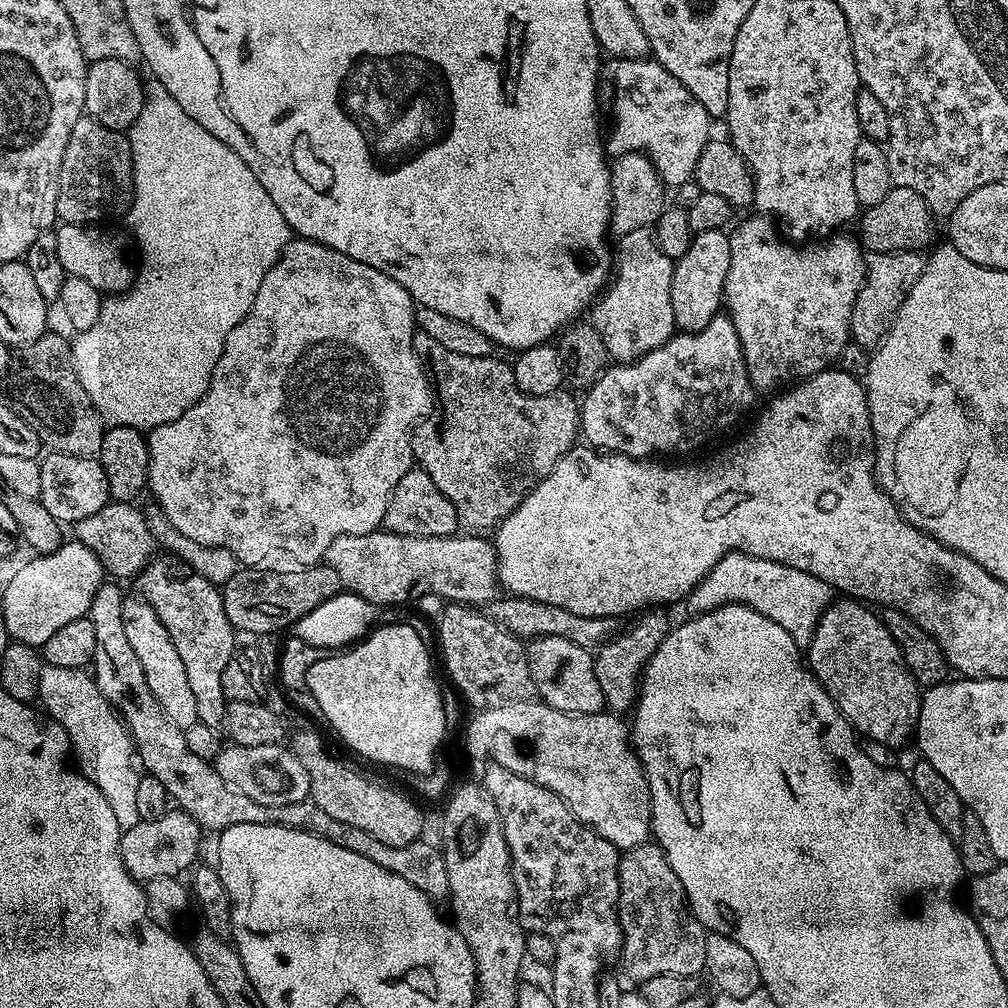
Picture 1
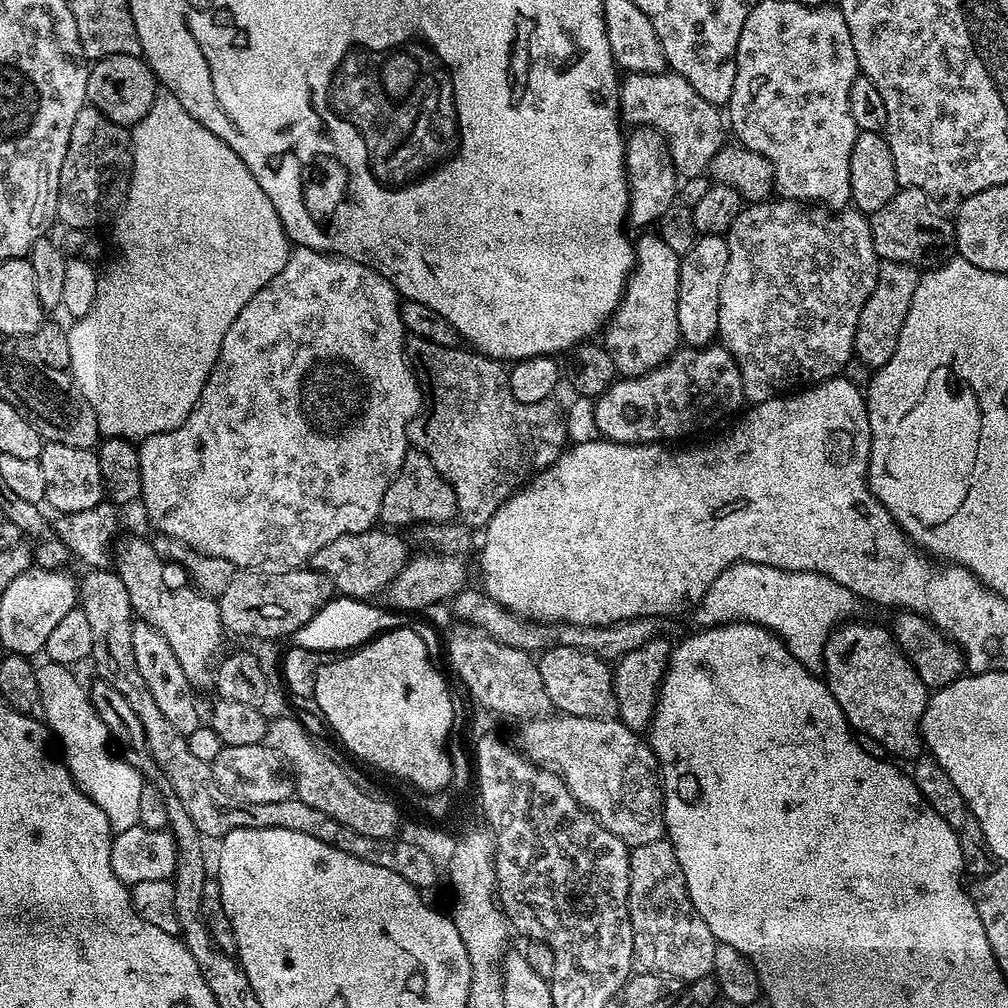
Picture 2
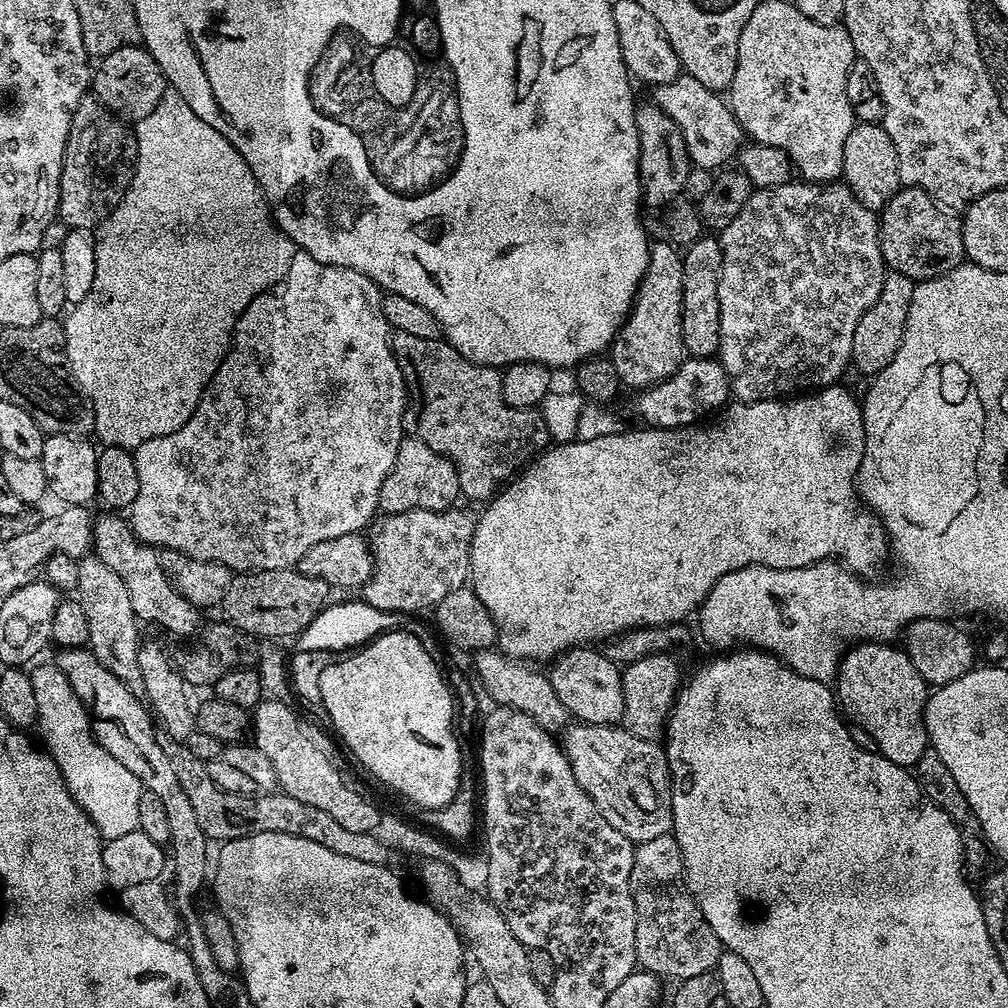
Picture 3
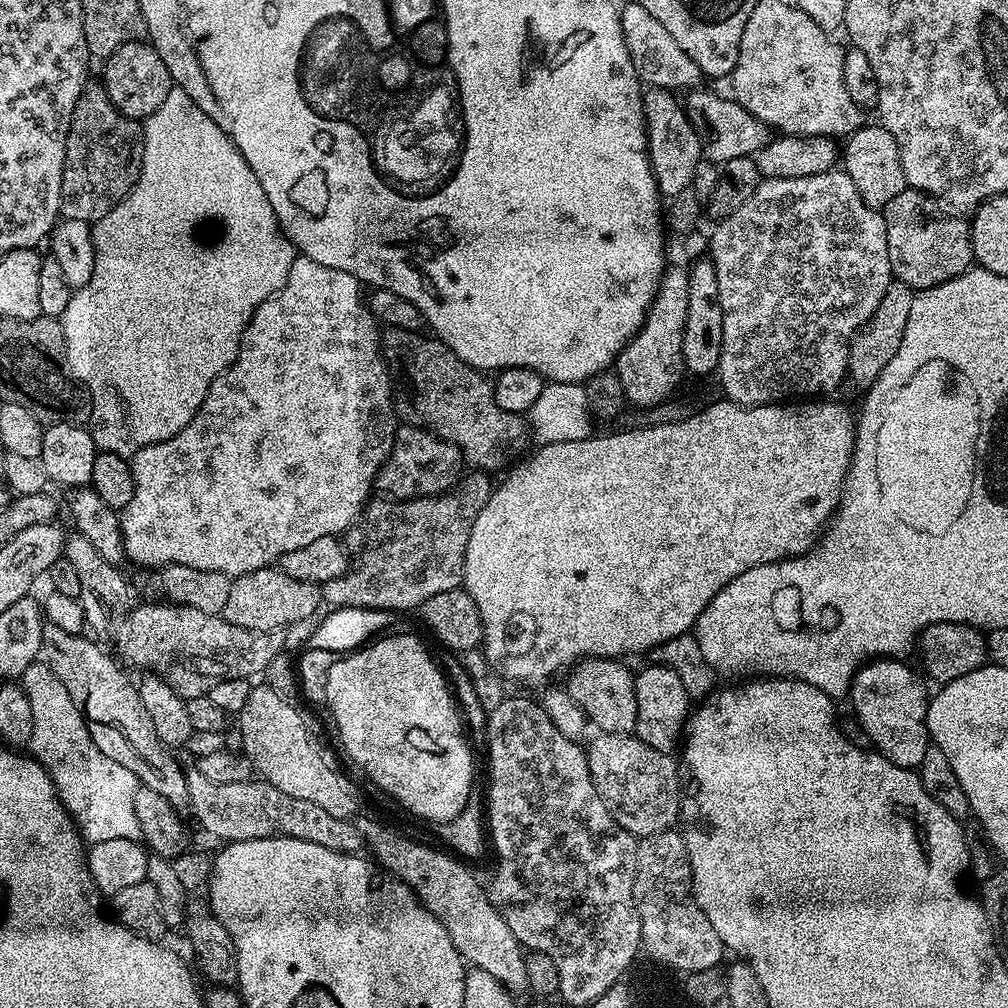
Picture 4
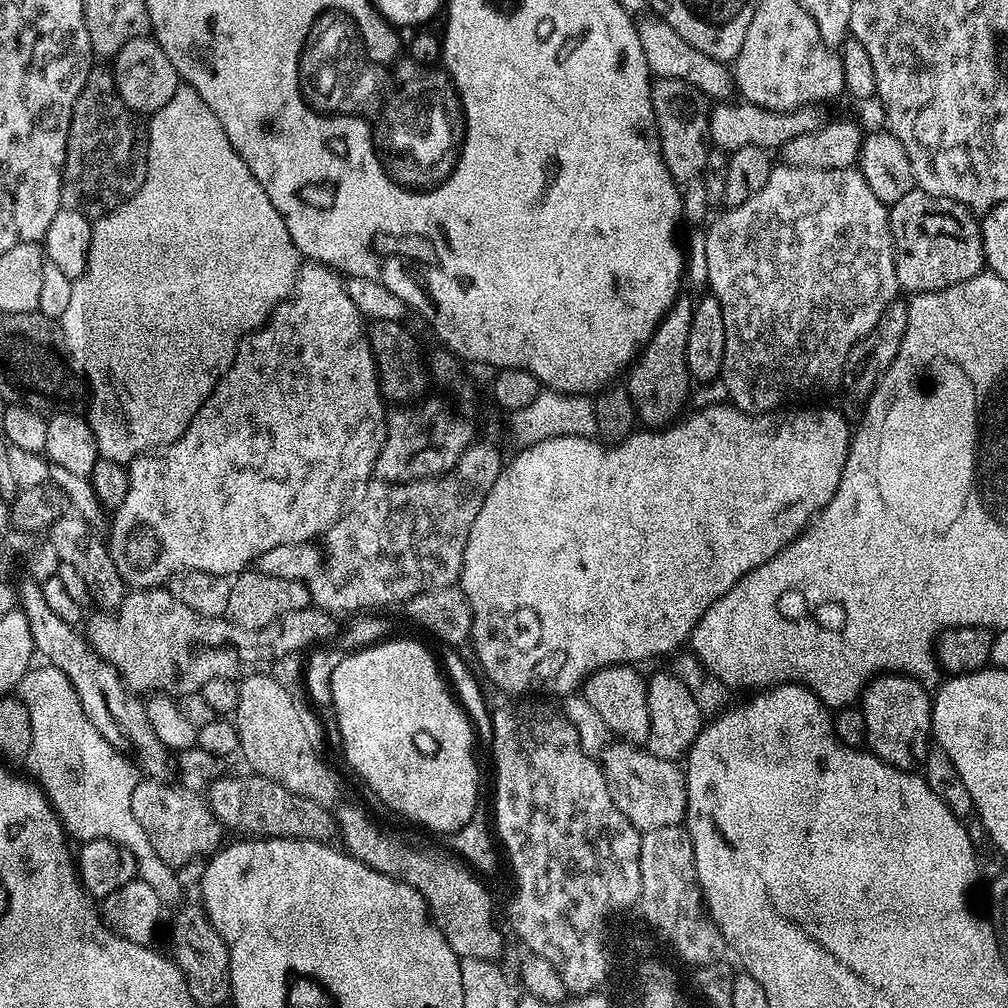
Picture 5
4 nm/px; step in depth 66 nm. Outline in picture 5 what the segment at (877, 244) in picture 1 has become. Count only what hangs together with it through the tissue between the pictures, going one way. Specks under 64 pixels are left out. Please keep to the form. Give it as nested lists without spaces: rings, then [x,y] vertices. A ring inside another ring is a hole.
[[[914,190],[890,205],[888,217],[896,255],[896,277],[905,293],[937,292],[985,271],[980,220],[958,201]]]

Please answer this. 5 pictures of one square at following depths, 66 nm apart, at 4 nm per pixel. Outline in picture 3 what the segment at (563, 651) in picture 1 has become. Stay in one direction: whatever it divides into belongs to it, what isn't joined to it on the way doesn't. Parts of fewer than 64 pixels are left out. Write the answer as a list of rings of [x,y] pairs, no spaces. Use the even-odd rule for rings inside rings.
[[[577,646],[560,653],[551,661],[552,672],[547,678],[554,686],[562,706],[566,706],[569,717],[582,724],[615,724],[624,719],[621,665],[610,662],[603,651],[592,646]]]

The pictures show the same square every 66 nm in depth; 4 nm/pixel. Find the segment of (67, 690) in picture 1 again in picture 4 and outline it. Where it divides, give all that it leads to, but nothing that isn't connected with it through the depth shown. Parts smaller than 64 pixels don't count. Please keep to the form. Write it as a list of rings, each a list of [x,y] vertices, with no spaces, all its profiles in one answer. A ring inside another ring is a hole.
[[[37,662],[27,668],[18,677],[18,683],[24,689],[26,698],[30,698],[30,711],[34,714],[34,734],[30,745],[31,755],[46,769],[56,787],[58,798],[64,803],[80,835],[89,845],[98,842],[110,842],[110,838],[130,838],[140,840],[140,823],[138,814],[134,814],[134,794],[138,787],[134,774],[126,770],[126,766],[118,766],[111,758],[106,758],[98,746],[94,746],[94,738],[90,738],[88,723],[84,715],[74,706],[74,698],[70,698],[66,686],[58,682],[58,678],[47,664]]]

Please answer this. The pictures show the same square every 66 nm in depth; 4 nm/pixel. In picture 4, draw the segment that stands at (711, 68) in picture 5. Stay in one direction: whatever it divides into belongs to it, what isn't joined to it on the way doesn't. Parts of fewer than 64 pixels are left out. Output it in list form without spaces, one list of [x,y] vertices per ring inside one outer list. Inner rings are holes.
[[[628,2],[628,5],[620,8],[620,25],[626,38],[626,46],[630,50],[630,58],[636,67],[636,73],[645,85],[673,90],[681,90],[680,88],[688,90],[699,85],[696,83],[702,80],[700,68],[692,61],[690,54],[686,54],[686,50],[682,50],[678,42],[674,42],[672,35],[666,31],[666,26],[662,26],[662,22],[654,18],[654,14],[642,10],[642,6],[634,2]]]

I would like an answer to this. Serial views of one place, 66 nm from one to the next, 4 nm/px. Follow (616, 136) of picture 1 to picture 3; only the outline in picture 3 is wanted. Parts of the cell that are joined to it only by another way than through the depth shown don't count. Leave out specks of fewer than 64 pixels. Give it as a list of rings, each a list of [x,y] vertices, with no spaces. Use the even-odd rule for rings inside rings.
[[[681,74],[669,84],[659,85],[655,92],[654,103],[667,116],[674,118],[678,130],[682,130],[688,157],[695,167],[720,170],[728,164],[726,162],[731,156],[733,159],[739,153],[746,140],[744,128],[734,118],[727,99],[721,93],[712,92],[706,86],[702,86],[698,78],[687,74]]]

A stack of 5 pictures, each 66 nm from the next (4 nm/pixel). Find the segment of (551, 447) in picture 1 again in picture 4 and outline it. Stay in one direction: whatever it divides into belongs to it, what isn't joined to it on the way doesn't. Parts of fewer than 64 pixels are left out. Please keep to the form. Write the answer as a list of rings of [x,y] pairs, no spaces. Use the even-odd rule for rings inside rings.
[[[385,327],[380,337],[380,352],[384,356],[384,363],[395,377],[394,407],[397,417],[404,424],[427,428],[435,436],[449,440],[460,449],[461,457],[473,469],[495,474],[499,468],[507,469],[513,462],[519,461],[525,455],[524,447],[527,446],[528,440],[530,444],[530,429],[525,417],[521,414],[510,414],[510,410],[502,410],[502,406],[494,402],[493,381],[489,377],[487,380],[484,377],[487,375],[481,369],[462,363],[442,341],[431,335],[424,335],[423,331],[411,332]]]

